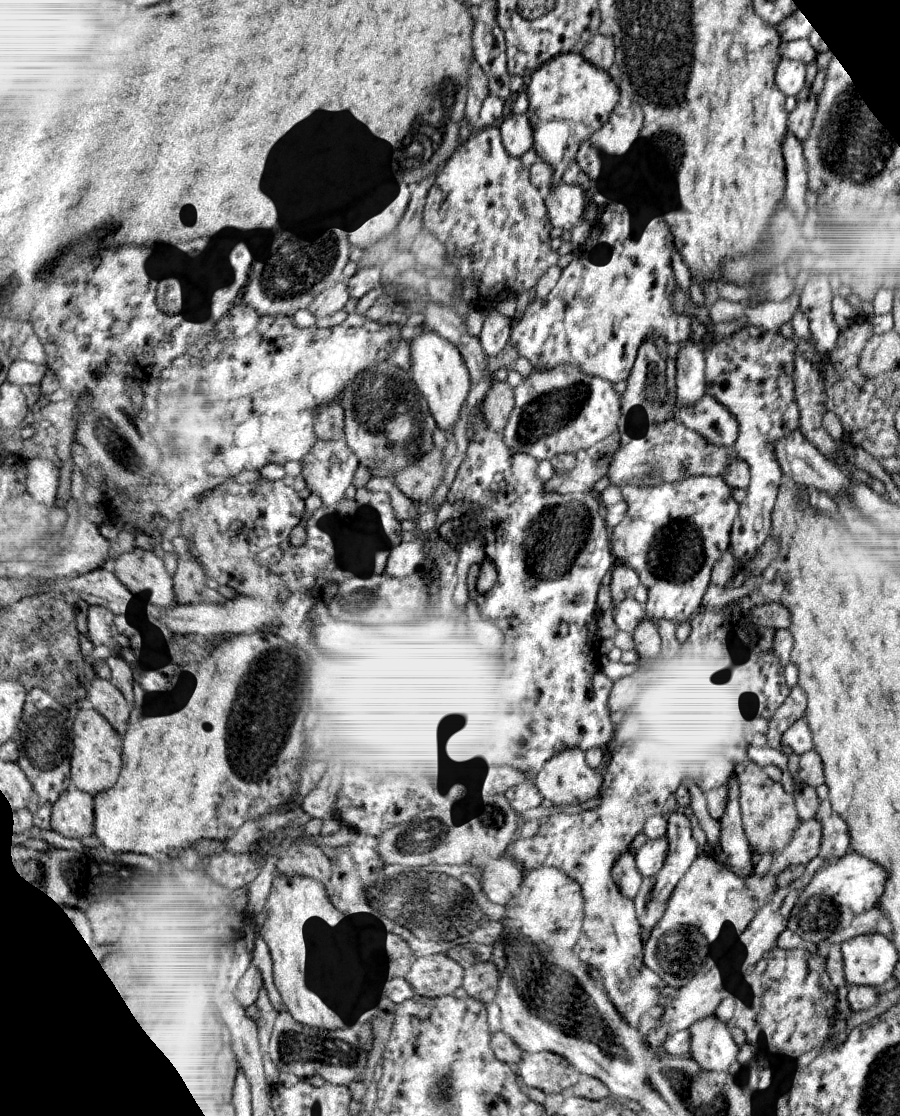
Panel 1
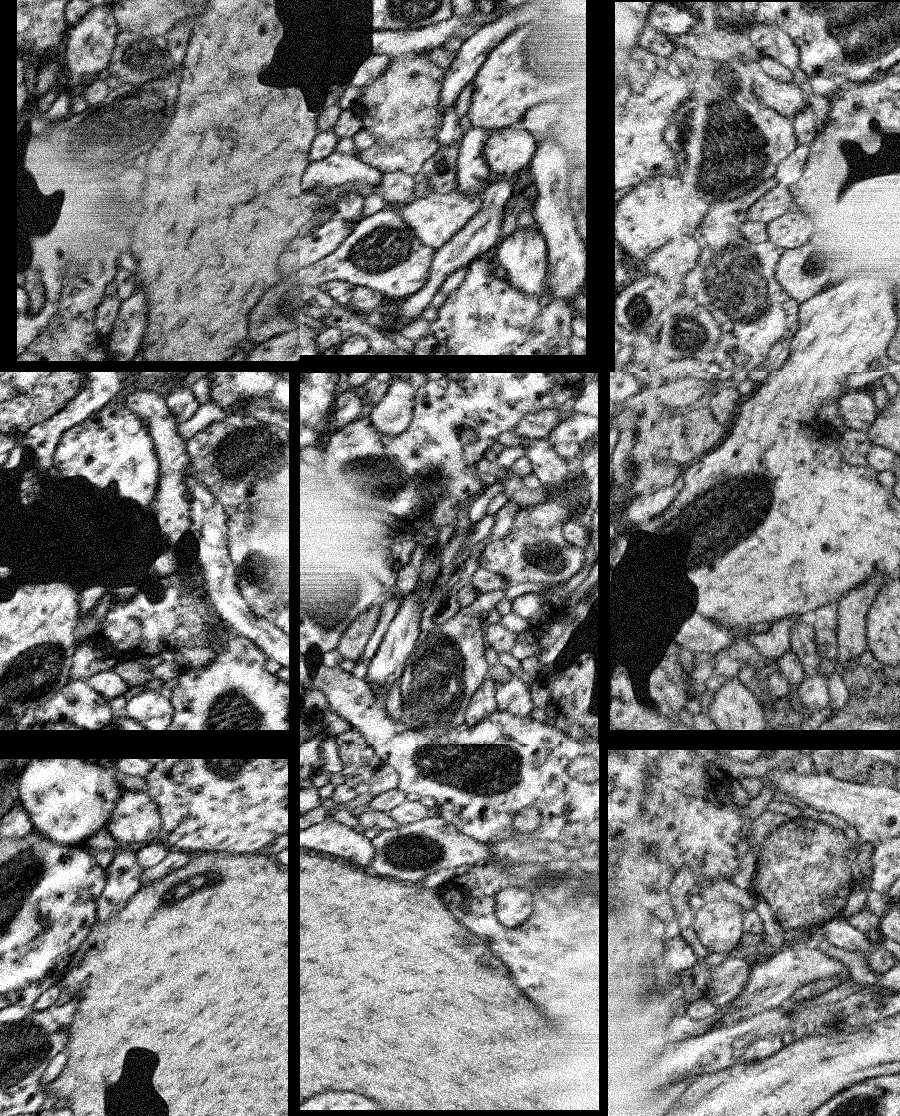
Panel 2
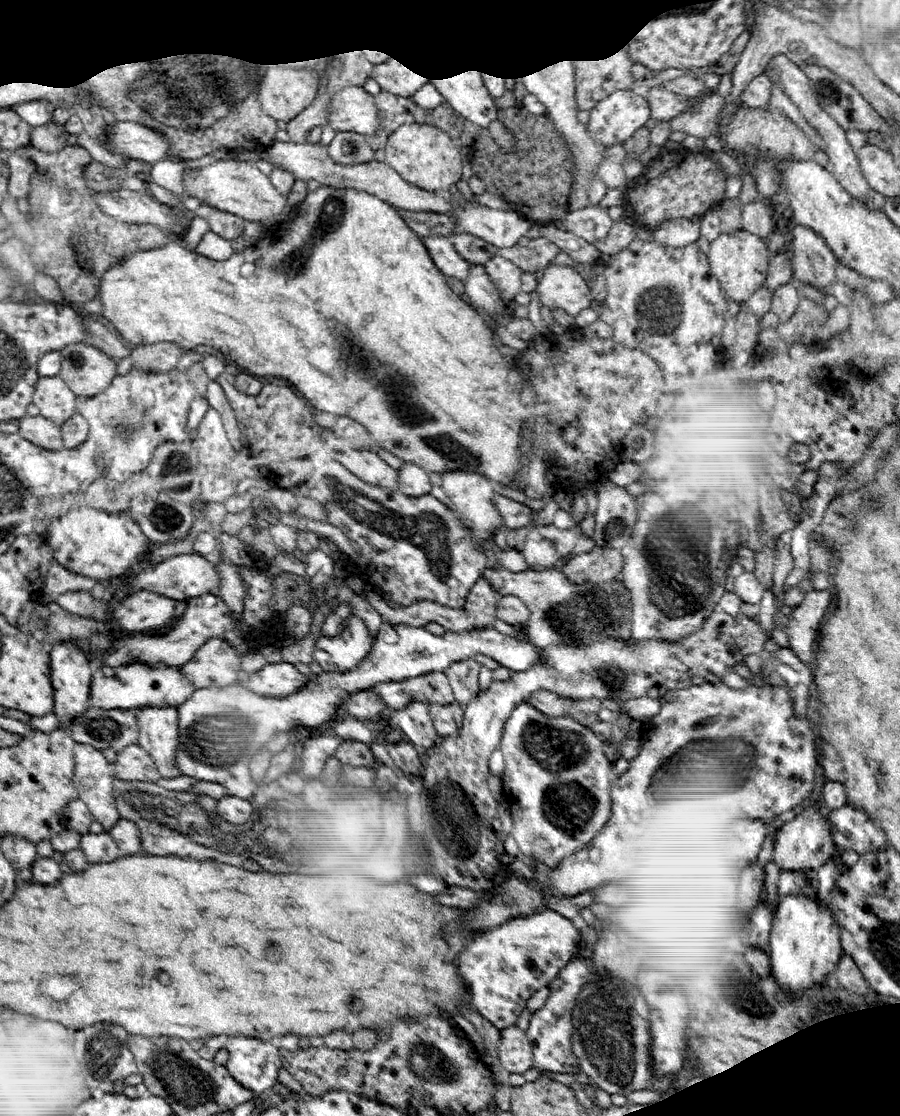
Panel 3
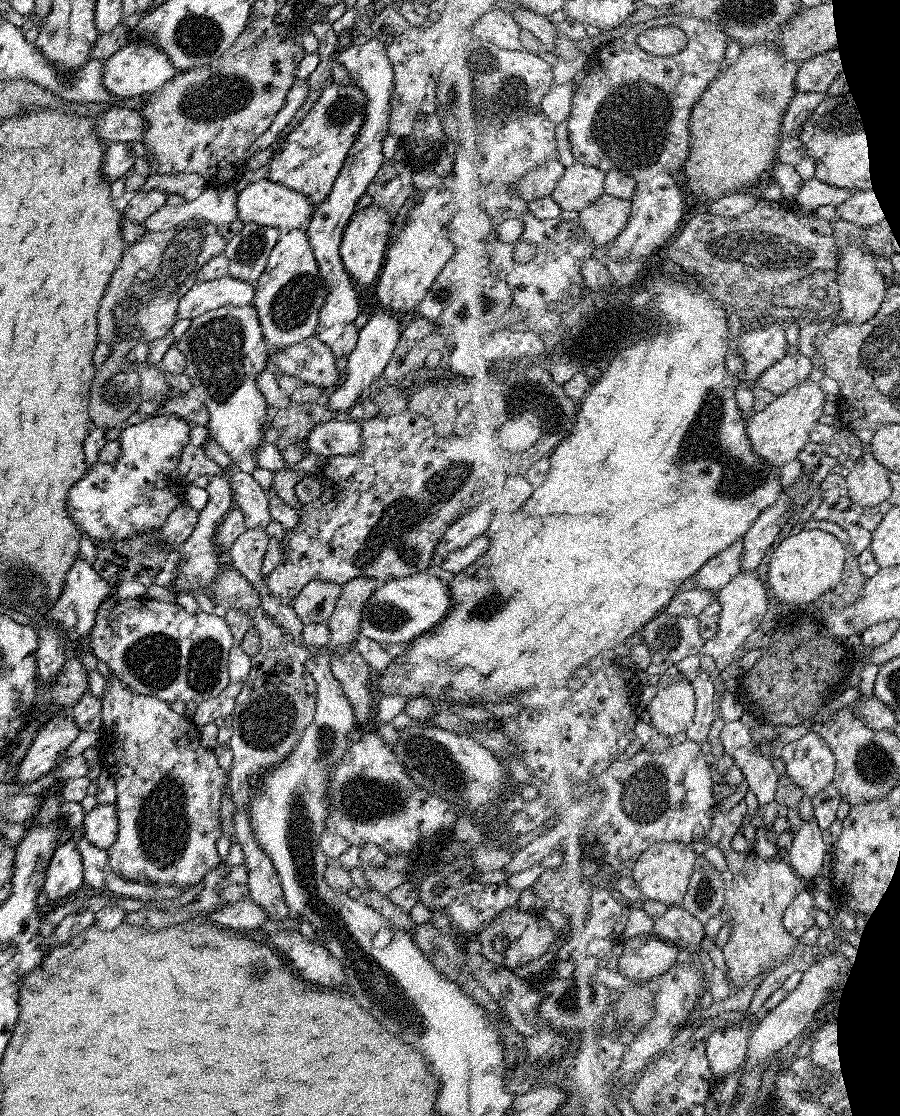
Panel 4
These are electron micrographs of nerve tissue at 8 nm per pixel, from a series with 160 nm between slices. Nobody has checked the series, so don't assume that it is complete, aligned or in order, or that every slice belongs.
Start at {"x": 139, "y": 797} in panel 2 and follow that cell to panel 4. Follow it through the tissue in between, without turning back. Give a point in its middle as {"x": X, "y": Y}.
{"x": 63, "y": 875}

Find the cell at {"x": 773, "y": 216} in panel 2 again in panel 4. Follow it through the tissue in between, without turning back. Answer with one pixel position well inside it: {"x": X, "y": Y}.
{"x": 540, "y": 183}

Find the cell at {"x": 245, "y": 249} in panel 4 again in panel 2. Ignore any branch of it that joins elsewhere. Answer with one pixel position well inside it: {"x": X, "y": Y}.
{"x": 440, "y": 167}

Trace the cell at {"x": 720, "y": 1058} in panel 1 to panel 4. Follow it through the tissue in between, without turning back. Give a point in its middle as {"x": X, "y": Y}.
{"x": 366, "y": 66}

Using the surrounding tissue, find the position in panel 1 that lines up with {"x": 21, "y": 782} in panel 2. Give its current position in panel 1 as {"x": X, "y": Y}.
{"x": 623, "y": 76}

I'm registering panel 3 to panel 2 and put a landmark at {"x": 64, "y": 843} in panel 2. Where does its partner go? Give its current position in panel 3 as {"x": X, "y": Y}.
{"x": 851, "y": 899}

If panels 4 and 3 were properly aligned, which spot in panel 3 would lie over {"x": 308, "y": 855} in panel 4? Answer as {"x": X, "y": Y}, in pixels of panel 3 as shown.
{"x": 727, "y": 612}

